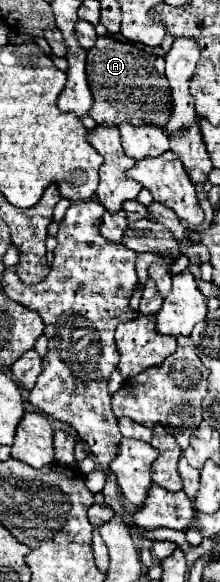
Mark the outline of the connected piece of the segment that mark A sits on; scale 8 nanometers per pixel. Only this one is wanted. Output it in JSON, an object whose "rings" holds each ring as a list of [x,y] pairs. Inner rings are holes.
{"rings":[[[99,36],[95,46],[87,50],[87,80],[95,98],[89,116],[97,124],[119,126],[123,122],[135,126],[167,126],[173,110],[169,80],[165,78],[163,56],[149,54],[131,42],[113,36]]]}

